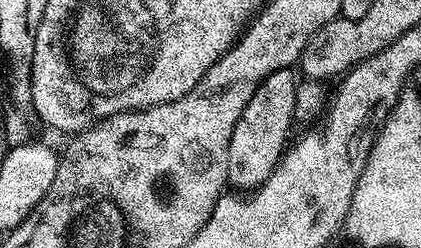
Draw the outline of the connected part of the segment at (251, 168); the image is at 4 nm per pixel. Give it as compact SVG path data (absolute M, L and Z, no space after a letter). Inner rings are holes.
M292 68L280 69L267 77L251 95L251 103L243 107L243 115L239 115L239 123L231 131L231 147L227 147L227 175L229 185L253 185L260 187L265 184L267 178L277 170L277 162L281 160L286 148L285 140L289 137L289 128L295 125L293 112L297 105L297 87L299 77Z

